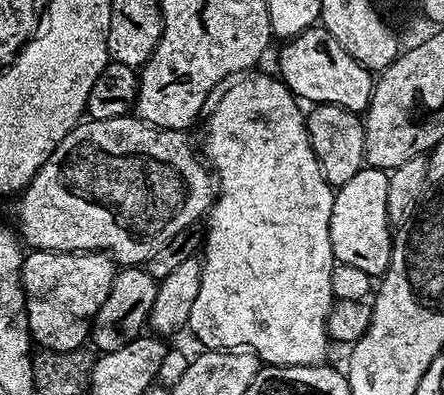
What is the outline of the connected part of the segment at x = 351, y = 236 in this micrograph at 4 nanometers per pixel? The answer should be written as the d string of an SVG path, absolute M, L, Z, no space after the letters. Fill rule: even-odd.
M355 168L341 179L330 191L328 216L326 217L326 247L330 250L331 259L356 264L367 272L384 258L384 238L382 242L382 201L384 200L384 174L381 170L364 170Z

